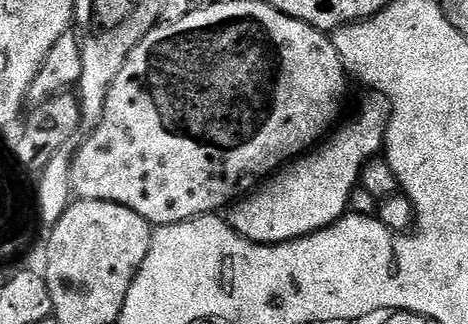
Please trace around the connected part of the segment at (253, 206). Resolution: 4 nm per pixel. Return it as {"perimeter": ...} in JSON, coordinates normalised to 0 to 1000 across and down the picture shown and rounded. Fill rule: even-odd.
{"perimeter":[[[799,306],[808,309],[786,312],[765,361],[739,386],[733,380],[703,423],[705,435],[682,441],[660,478],[635,485],[575,546],[532,611],[506,620],[487,667],[494,698],[543,753],[611,753],[643,728],[665,728],[741,664],[748,590],[767,577],[774,515],[821,457],[829,321],[823,306]]]}

